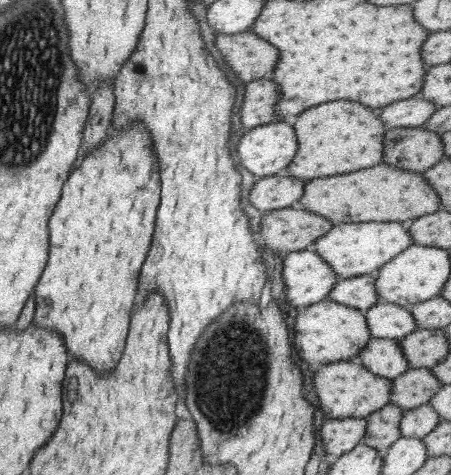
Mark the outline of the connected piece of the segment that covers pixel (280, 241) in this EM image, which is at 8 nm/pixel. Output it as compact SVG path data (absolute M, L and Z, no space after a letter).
M297 205L263 212L258 240L272 252L287 253L312 247L313 242L325 235L333 224L323 216Z

